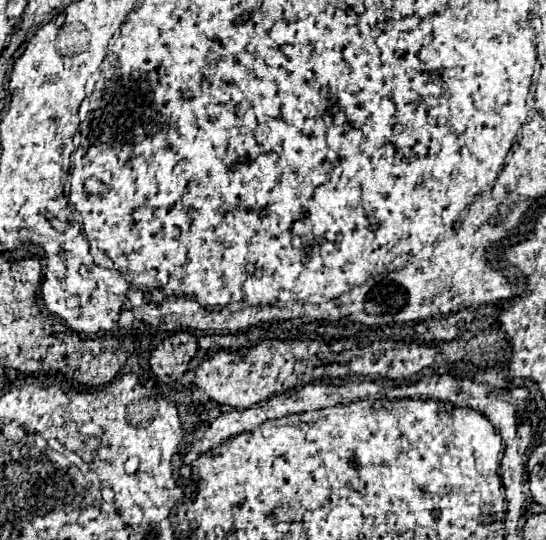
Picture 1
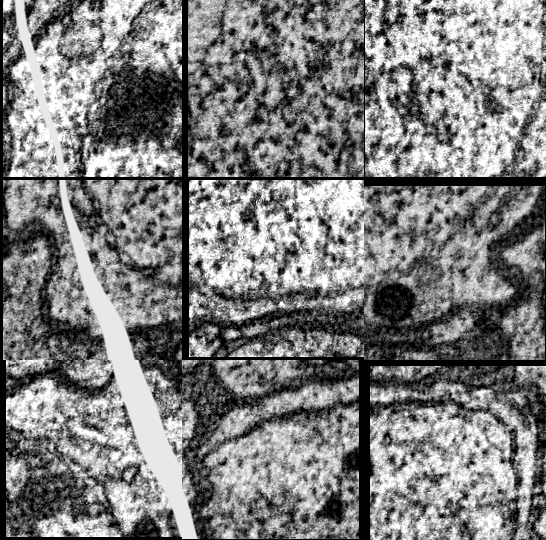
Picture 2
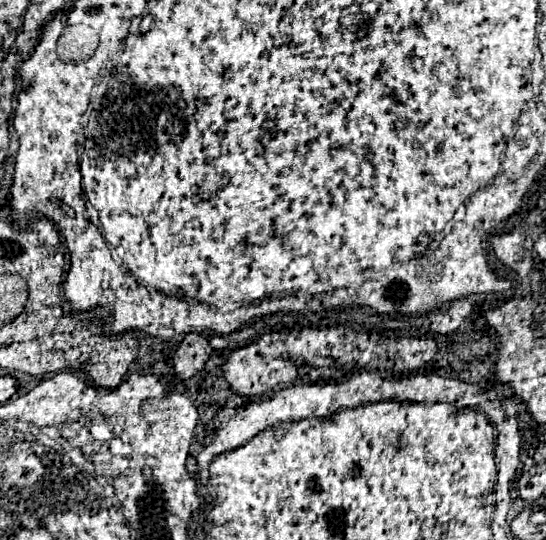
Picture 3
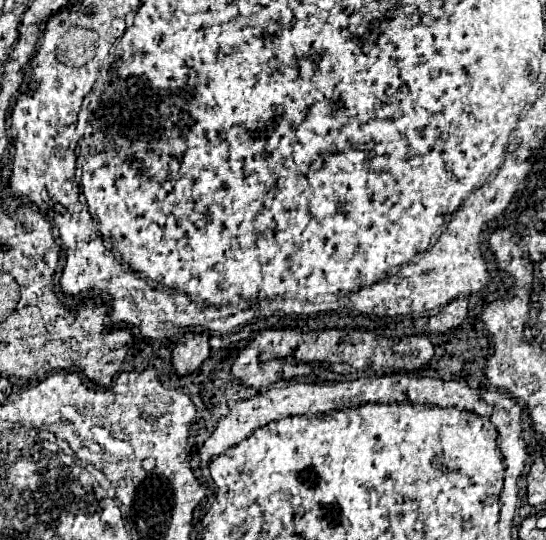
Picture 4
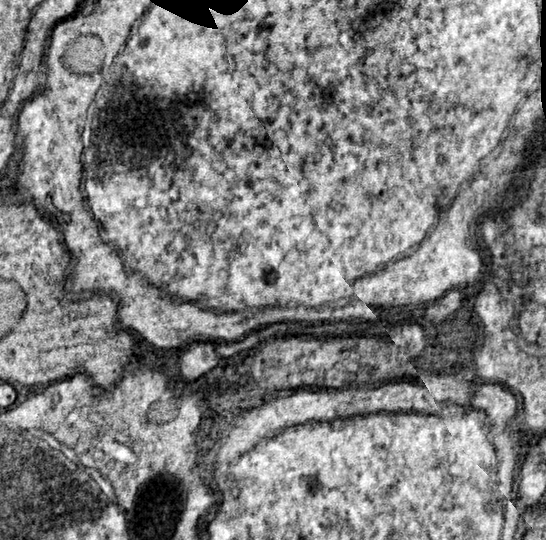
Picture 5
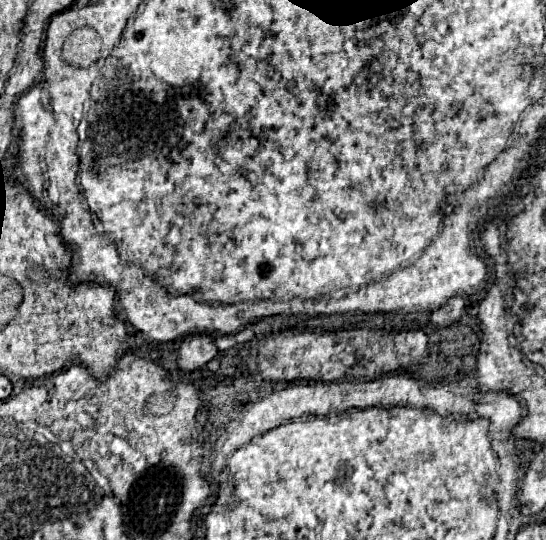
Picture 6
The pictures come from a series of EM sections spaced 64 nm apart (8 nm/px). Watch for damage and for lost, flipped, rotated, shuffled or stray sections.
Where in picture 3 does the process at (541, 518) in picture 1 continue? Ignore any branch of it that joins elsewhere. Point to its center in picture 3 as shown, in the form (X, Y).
(527, 532)

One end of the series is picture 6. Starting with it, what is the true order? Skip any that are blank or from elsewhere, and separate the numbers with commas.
6, 5, 4, 3, 2, 1

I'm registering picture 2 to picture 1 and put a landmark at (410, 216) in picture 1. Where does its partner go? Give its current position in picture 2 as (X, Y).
(420, 214)

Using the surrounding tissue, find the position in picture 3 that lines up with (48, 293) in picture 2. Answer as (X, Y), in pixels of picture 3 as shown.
(63, 292)

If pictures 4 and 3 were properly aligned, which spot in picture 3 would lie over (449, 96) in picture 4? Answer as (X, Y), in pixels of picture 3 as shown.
(447, 96)

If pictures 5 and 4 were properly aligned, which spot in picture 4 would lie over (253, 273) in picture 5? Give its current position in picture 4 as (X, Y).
(249, 266)

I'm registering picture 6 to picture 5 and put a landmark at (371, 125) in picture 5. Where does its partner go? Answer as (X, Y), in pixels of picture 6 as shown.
(375, 132)

